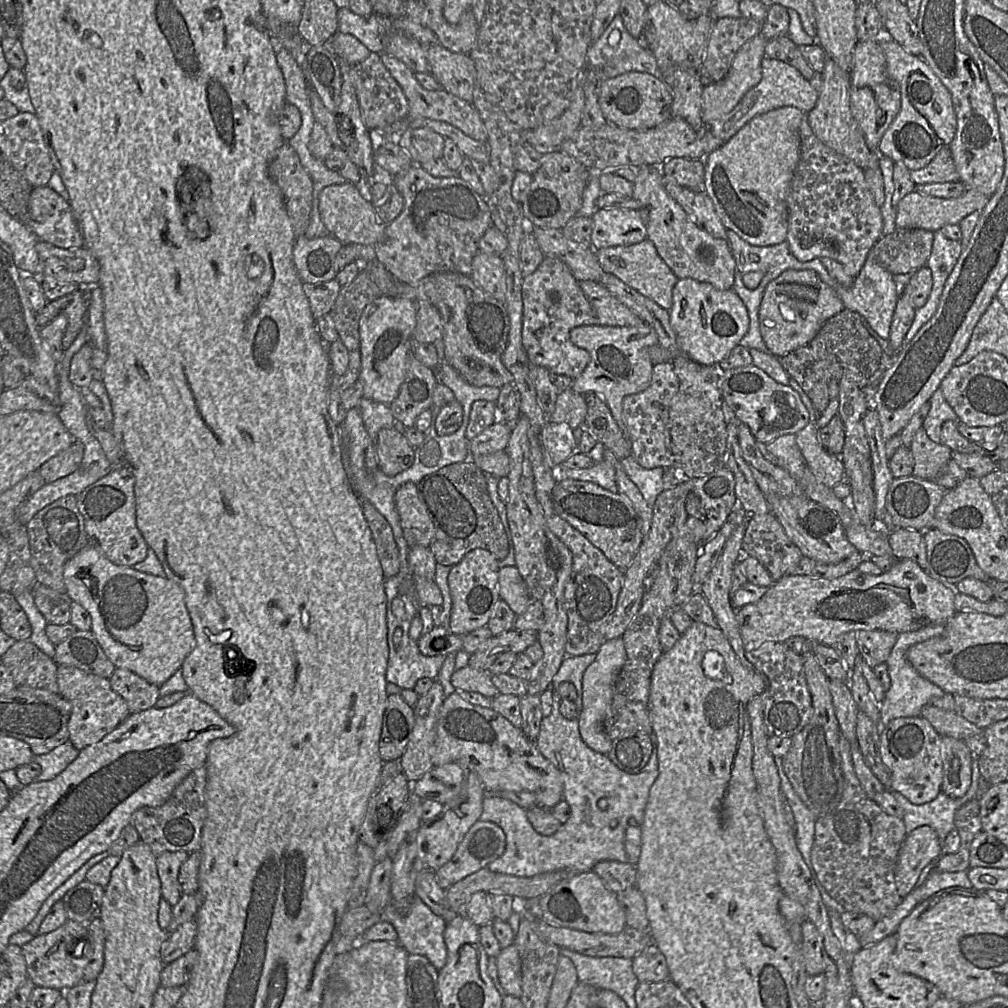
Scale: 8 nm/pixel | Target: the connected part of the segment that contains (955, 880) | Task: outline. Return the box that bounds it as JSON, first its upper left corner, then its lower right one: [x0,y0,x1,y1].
[912,870,972,904]

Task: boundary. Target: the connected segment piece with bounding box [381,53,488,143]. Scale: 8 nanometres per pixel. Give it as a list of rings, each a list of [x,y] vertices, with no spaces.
[[[381,54],[381,60],[393,78],[403,89],[408,100],[410,119],[432,119],[446,122],[464,132],[469,137],[487,143],[488,133],[481,116],[472,102],[465,101],[445,90],[427,90],[416,79],[415,73],[399,59]]]

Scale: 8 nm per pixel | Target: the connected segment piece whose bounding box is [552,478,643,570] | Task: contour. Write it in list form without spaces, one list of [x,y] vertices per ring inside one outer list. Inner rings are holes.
[[[558,479],[552,490],[556,513],[579,531],[620,570],[625,570],[634,558],[641,541],[641,521],[630,500],[589,481]]]

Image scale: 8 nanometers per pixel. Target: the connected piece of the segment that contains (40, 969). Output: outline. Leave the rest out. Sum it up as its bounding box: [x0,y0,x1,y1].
[22,920,89,991]

